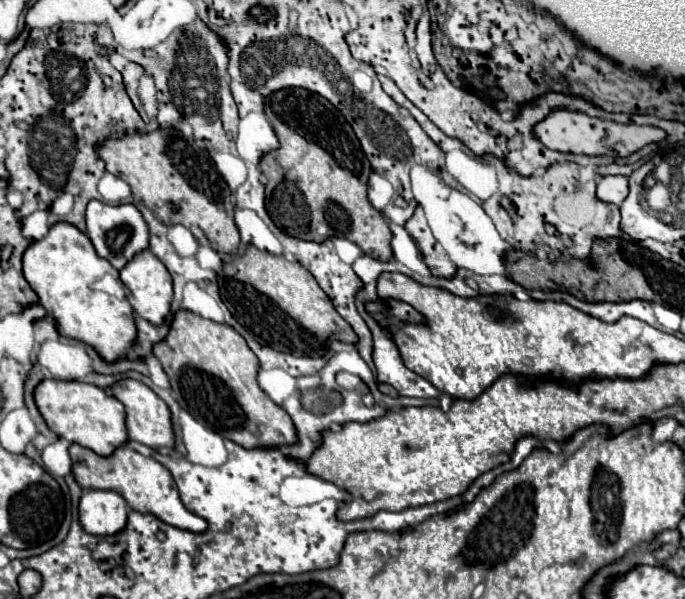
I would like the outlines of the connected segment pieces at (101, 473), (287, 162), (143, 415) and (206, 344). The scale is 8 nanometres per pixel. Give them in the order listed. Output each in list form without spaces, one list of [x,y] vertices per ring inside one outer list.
[[[73,444],[69,448],[69,454],[73,460],[73,476],[83,490],[113,490],[113,492],[121,494],[133,510],[137,510],[141,514],[153,514],[155,518],[163,520],[169,526],[189,530],[193,534],[201,534],[207,530],[207,522],[201,516],[191,514],[183,506],[171,472],[165,466],[161,466],[157,460],[141,456],[139,452],[135,452],[127,446],[117,448],[113,452],[113,456],[109,456],[109,458],[97,456],[93,450],[83,448],[79,444]]]
[[[285,88],[275,94],[271,94],[265,100],[265,114],[271,120],[277,138],[279,138],[279,150],[273,150],[263,156],[261,170],[267,176],[265,186],[265,208],[269,216],[273,218],[275,226],[283,230],[285,234],[299,238],[299,240],[311,240],[311,242],[325,242],[329,238],[345,238],[353,244],[357,244],[367,256],[387,262],[393,258],[391,250],[391,230],[387,220],[381,212],[377,212],[369,198],[367,198],[367,182],[369,174],[373,172],[365,152],[361,150],[361,144],[349,126],[349,122],[343,118],[343,114],[323,96],[313,94],[303,88]]]
[[[121,380],[113,386],[113,394],[125,406],[129,440],[145,444],[149,448],[167,448],[167,450],[175,448],[171,410],[151,388],[147,388],[143,382],[137,382],[137,380]]]
[[[179,310],[171,322],[169,336],[153,346],[153,354],[171,380],[173,398],[199,424],[243,448],[277,448],[297,442],[291,416],[257,384],[257,356],[231,326]]]

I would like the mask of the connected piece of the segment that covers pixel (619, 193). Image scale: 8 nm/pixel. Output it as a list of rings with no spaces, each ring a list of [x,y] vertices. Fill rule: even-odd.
[[[603,176],[597,184],[597,198],[607,204],[621,204],[629,194],[629,182],[625,176]]]

